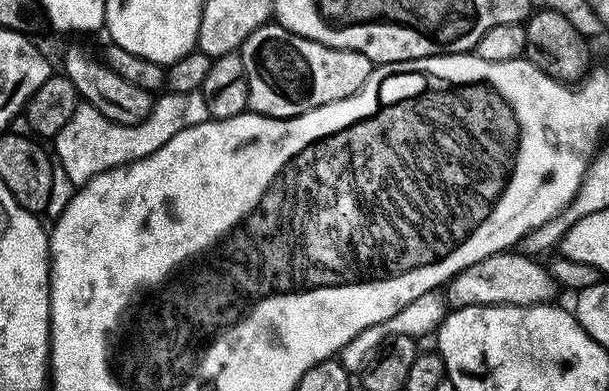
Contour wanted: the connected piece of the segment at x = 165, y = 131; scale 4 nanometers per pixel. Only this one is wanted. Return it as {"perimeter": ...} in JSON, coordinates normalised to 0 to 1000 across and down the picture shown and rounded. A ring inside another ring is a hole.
{"perimeter":[[[325,228],[297,238],[264,235],[255,251],[246,294],[225,320],[187,315],[174,304],[174,294],[167,294],[167,284],[161,284],[153,269],[131,263],[115,294],[108,325],[102,325],[102,335],[95,335],[89,355],[89,402],[102,417],[102,427],[108,427],[108,448],[115,448],[120,476],[130,478],[141,471],[149,453],[159,453],[177,432],[213,422],[218,412],[246,399],[273,366],[279,366],[286,345],[312,325],[325,325],[338,307],[343,307],[338,253]]]}

